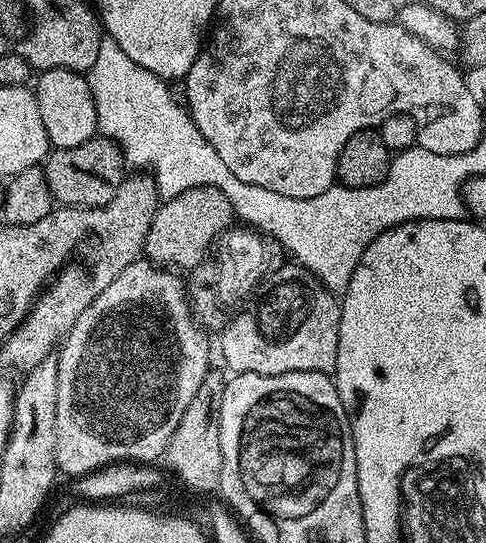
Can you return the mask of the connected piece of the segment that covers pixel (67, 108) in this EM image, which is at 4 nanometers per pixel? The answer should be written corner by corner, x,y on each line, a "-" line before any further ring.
53,68
42,71
34,82
33,93
37,100
37,109
40,110
41,121
45,124
48,143
54,149
77,148
77,144
85,144
90,138
96,137
99,128
97,104
93,104
93,92
80,71

